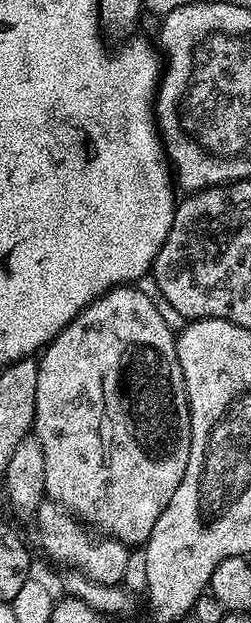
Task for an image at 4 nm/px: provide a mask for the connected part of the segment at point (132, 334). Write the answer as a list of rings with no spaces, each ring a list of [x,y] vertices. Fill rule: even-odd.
[[[136,285],[114,287],[100,299],[95,299],[62,333],[52,339],[44,348],[38,359],[38,393],[36,394],[36,421],[34,424],[36,440],[42,445],[42,458],[46,461],[46,485],[44,494],[51,502],[63,507],[70,515],[76,516],[81,523],[95,529],[105,537],[117,539],[120,543],[135,545],[147,544],[154,533],[154,525],[158,517],[162,517],[162,509],[170,505],[170,497],[174,497],[174,489],[182,481],[186,473],[186,461],[190,461],[190,409],[188,394],[182,377],[182,365],[176,352],[176,335],[162,319],[154,302],[146,297]]]

